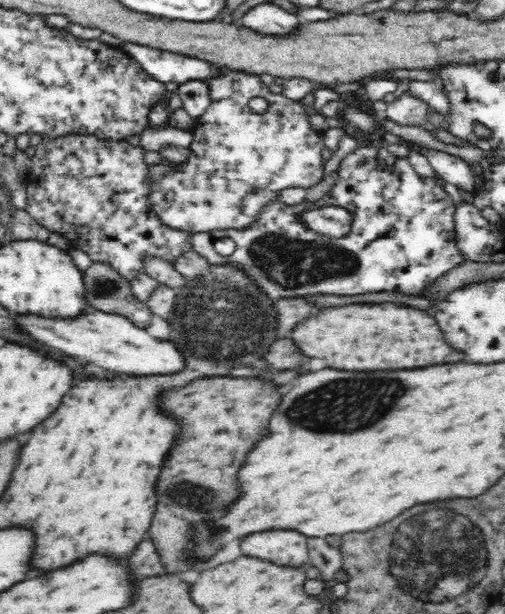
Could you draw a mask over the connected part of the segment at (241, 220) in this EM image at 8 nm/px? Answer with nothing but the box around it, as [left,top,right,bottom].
[151,67,325,233]

